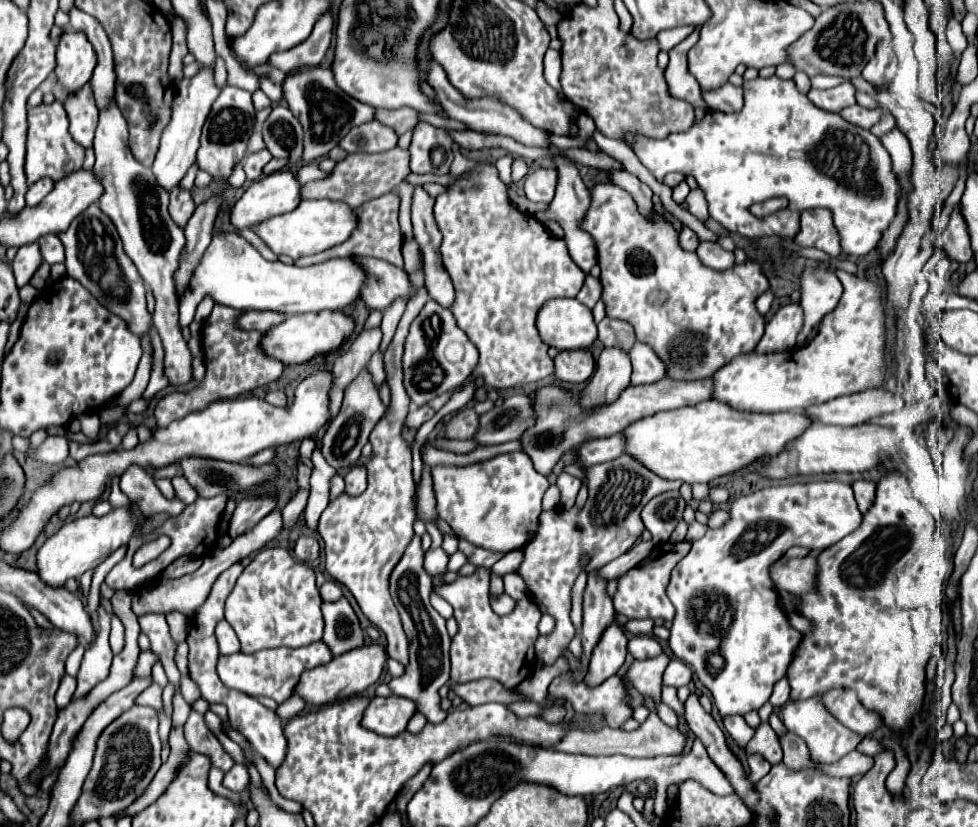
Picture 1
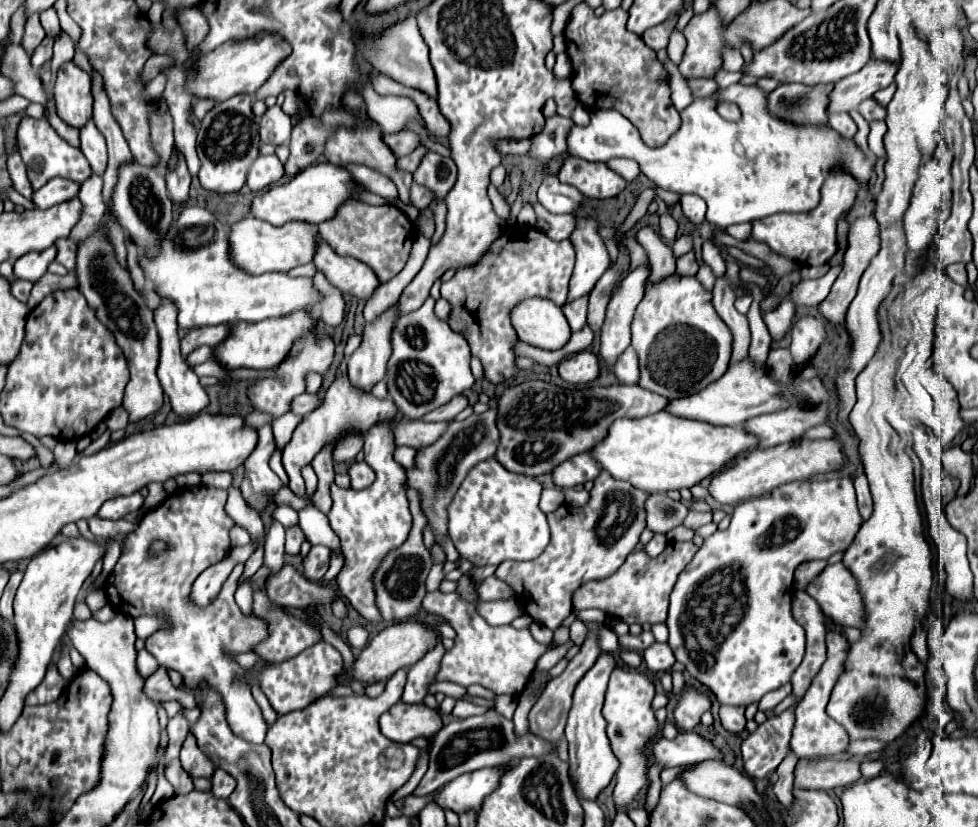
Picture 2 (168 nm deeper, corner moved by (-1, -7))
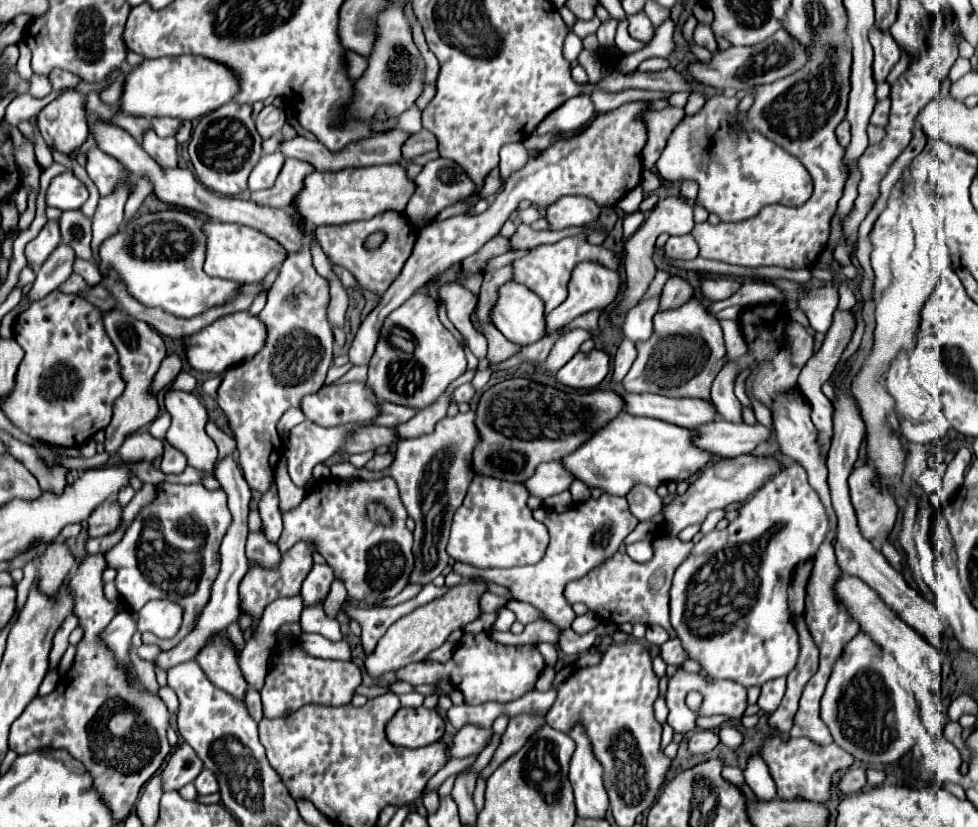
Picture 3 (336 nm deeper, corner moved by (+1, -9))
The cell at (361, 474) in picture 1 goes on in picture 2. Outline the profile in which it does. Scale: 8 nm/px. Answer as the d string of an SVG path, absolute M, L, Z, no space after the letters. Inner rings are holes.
M354 462L348 468L348 474L350 474L350 486L354 490L364 490L374 482L374 472L366 462Z

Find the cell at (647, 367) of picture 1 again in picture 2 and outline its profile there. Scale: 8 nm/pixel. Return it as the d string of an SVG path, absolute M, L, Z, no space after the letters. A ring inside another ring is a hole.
M628 348L624 352L624 356L620 356L620 360L616 362L616 374L622 384L638 384L640 364L638 364L638 356L636 356L634 348Z

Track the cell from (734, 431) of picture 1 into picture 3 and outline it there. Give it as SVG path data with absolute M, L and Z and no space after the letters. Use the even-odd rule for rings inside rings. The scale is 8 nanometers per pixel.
M620 412L612 422L596 430L572 454L564 456L560 464L588 488L600 488L602 492L624 496L630 492L634 482L658 488L670 480L686 480L696 470L700 470L710 460L710 454L692 446L692 436L694 432L686 428L666 424L656 418L640 418Z

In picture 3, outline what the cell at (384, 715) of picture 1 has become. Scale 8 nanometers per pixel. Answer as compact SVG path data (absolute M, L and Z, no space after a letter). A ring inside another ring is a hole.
M400 708L388 722L386 736L396 746L422 748L444 736L444 720L436 708Z

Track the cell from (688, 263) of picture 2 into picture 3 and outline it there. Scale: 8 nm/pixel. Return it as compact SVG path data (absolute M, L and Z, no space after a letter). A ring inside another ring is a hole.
M672 276L672 278L668 278L668 282L664 284L664 290L662 290L662 296L660 296L660 312L680 308L690 298L692 298L690 284L684 278L680 278L680 276Z

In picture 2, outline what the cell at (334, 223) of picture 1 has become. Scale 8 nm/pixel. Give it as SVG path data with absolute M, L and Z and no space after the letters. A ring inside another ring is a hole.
M244 218L236 222L230 230L232 242L232 260L240 264L246 272L260 274L260 272L288 272L300 264L310 264L314 260L318 248L318 226L302 220L292 220L282 226L272 226L258 218Z

